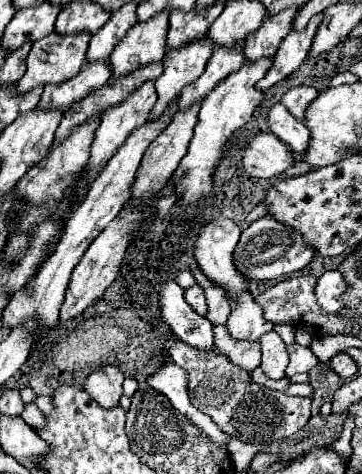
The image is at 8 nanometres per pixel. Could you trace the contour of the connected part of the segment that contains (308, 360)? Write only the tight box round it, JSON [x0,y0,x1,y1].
[287,343,319,377]

